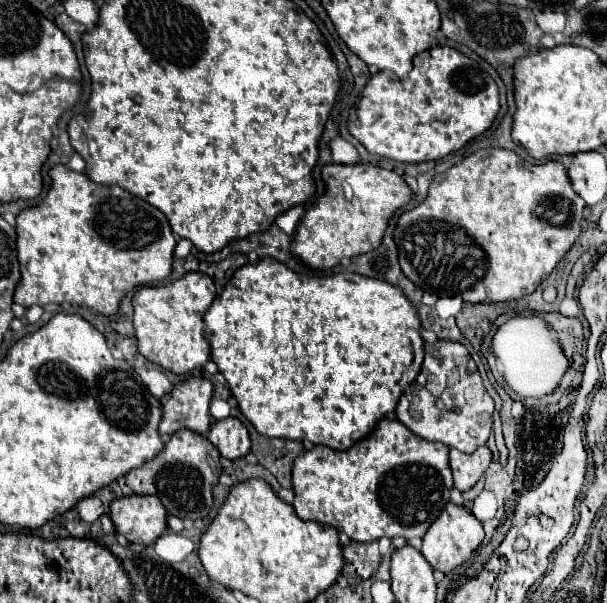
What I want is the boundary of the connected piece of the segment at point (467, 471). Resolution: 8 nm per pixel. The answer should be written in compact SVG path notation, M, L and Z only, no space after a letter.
M479 446L471 454L463 454L459 450L449 450L449 466L453 472L455 488L461 492L469 490L489 468L491 464L491 450L487 446Z

